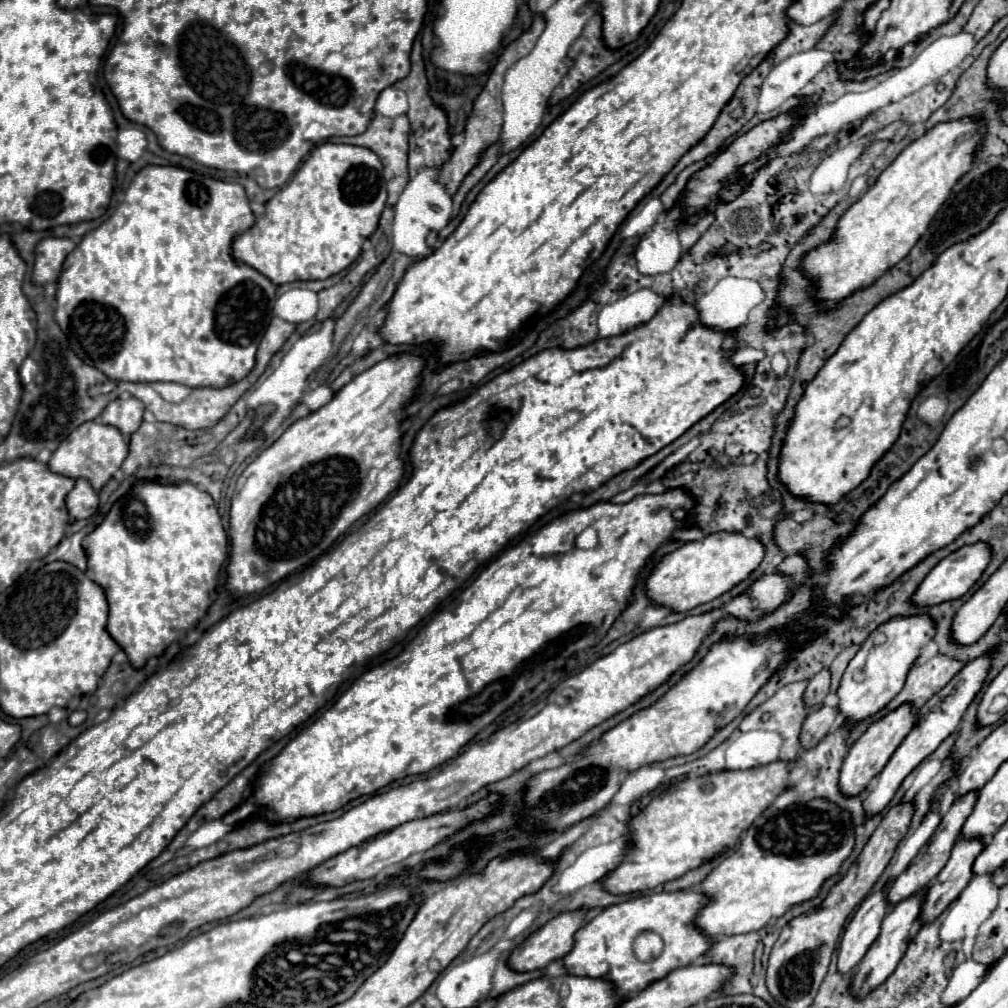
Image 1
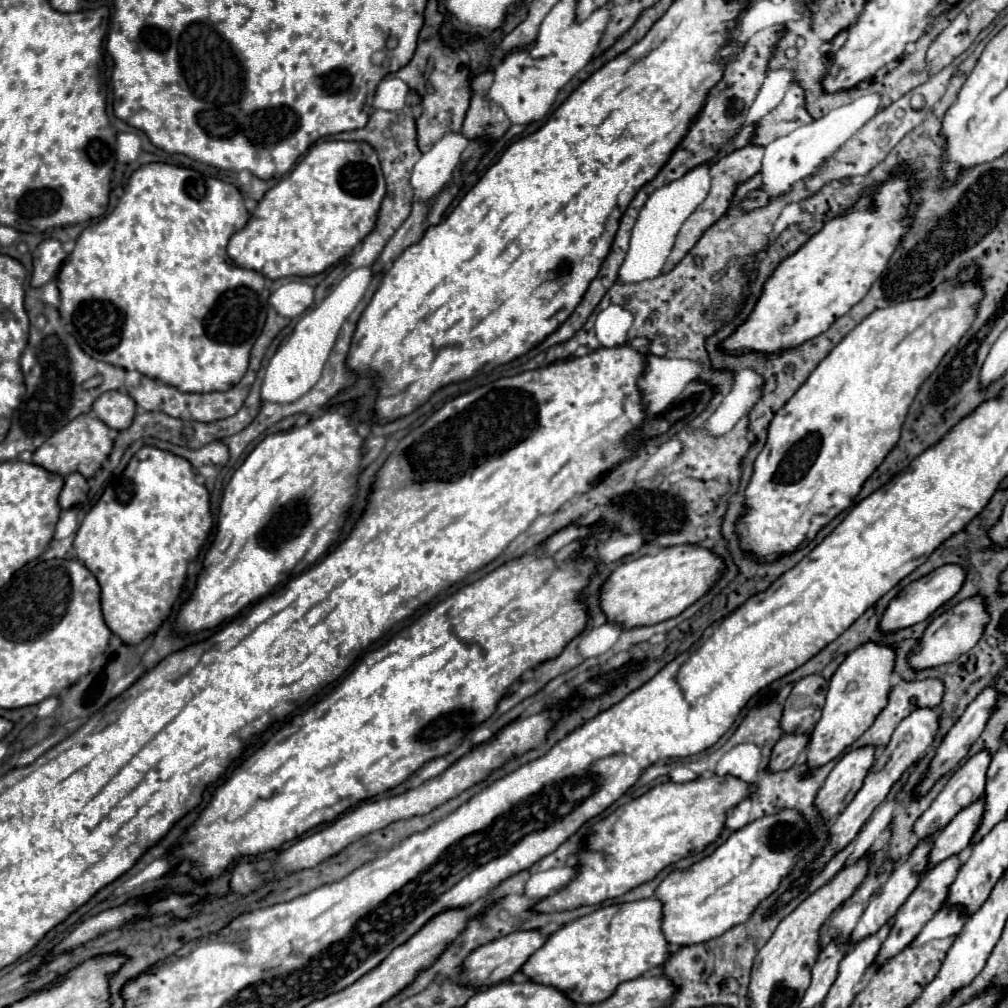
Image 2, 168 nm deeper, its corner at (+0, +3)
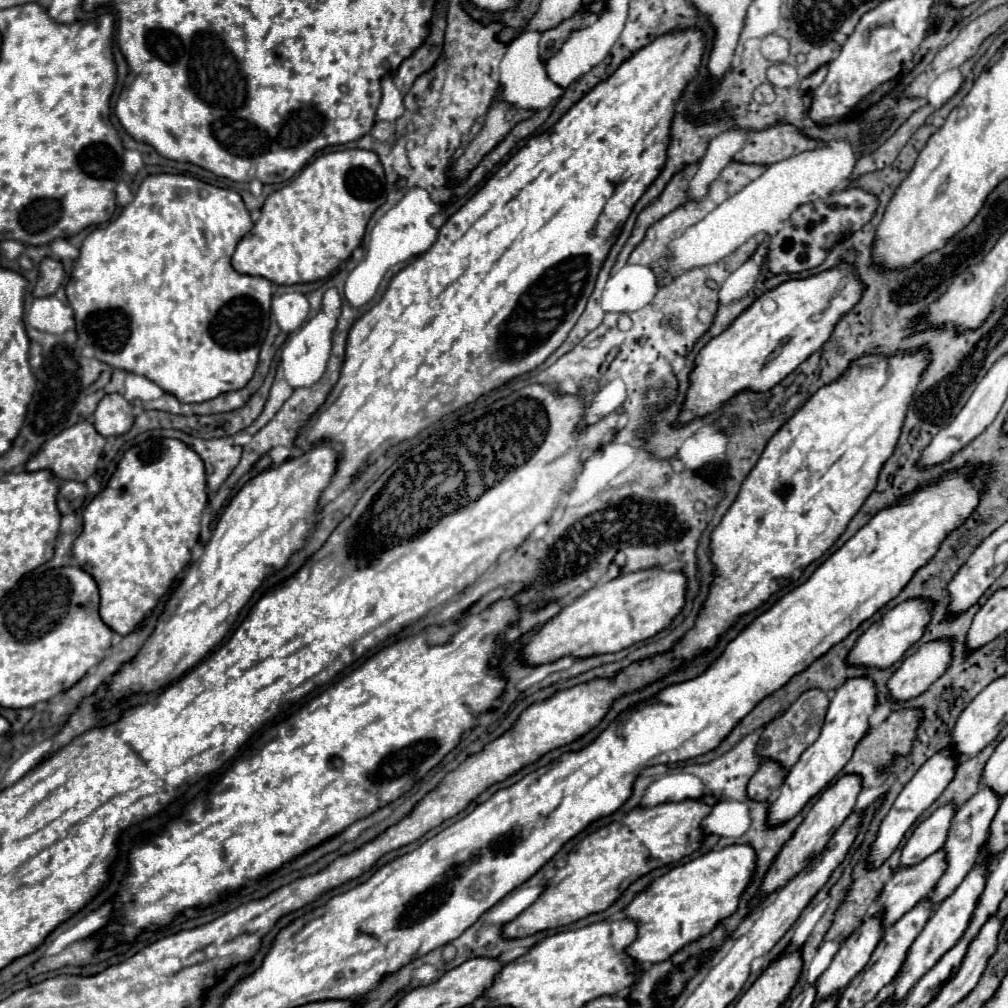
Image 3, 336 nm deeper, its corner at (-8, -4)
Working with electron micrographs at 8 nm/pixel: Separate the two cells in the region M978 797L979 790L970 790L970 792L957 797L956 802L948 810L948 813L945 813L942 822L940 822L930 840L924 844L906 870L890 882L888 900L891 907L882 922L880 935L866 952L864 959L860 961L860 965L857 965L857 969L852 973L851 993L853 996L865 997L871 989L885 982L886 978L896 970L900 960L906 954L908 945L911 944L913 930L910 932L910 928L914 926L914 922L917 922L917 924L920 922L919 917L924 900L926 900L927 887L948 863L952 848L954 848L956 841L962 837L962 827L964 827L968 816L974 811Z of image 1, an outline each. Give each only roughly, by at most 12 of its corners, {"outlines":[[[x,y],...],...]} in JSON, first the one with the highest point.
{"outlines":[[[979,790],[957,797],[890,882],[891,905],[927,889],[948,863]],[[927,889],[891,905],[852,973],[865,997],[894,973],[911,944]]]}

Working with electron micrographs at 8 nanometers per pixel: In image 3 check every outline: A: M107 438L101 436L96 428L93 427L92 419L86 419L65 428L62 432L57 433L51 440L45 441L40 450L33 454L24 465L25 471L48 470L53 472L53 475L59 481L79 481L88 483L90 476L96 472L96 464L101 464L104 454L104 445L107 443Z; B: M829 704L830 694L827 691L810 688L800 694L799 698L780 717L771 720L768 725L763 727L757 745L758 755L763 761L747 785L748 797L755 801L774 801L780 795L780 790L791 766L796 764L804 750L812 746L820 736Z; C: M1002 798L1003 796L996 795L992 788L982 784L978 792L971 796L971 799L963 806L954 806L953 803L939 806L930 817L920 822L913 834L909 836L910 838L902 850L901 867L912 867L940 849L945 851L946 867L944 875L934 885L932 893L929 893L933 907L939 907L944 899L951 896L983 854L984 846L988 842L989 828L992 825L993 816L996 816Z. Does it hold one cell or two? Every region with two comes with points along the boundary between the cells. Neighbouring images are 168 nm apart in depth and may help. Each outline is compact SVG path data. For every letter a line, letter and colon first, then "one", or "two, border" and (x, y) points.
A: one
B: two, border (763, 759), (774, 759), (788, 769)
C: two, border (957, 806), (948, 828), (943, 848)

